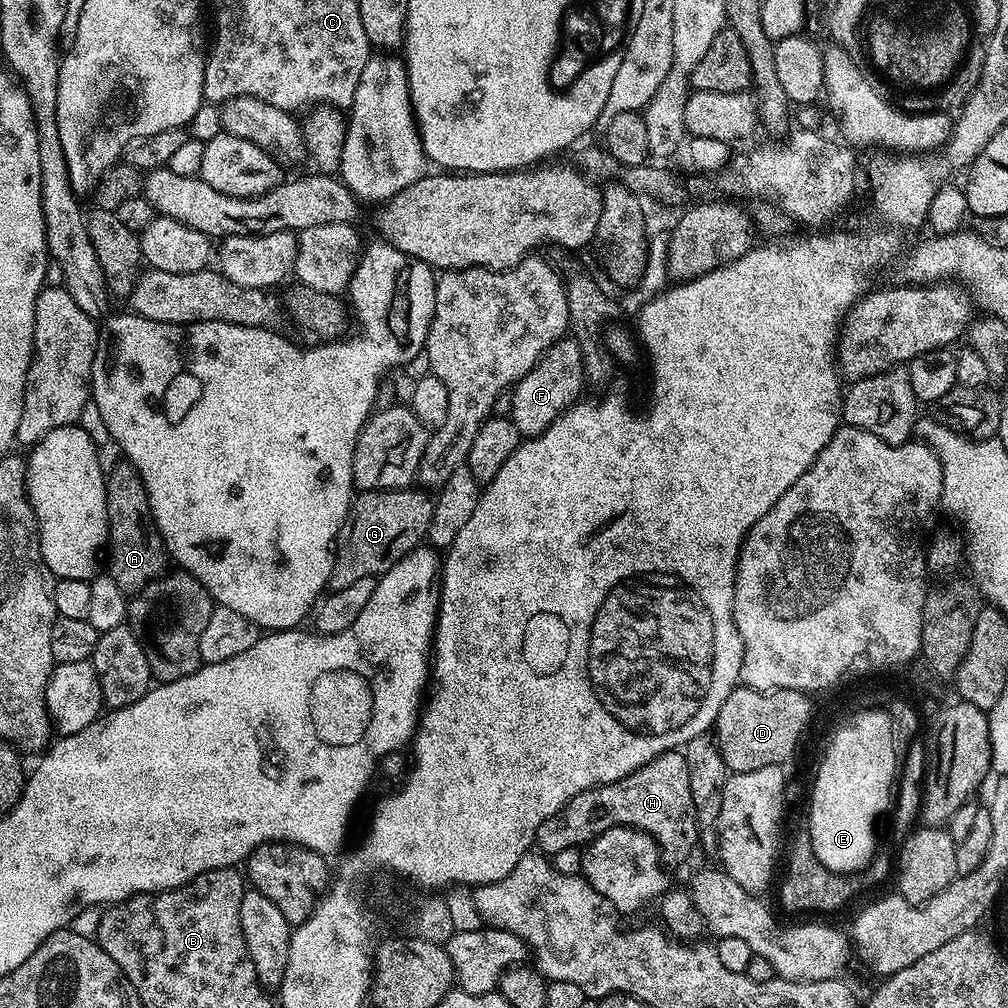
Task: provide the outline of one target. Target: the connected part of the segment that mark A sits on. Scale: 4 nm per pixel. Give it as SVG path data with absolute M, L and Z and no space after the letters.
M120 458L113 468L107 469L104 485L108 511L106 572L114 578L114 582L118 582L118 586L124 593L135 594L165 571L164 539L160 536L160 531L155 528L156 523L152 517L142 478L128 459Z

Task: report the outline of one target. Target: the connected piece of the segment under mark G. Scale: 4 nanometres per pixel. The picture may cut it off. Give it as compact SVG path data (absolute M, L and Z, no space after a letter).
M416 486L361 491L353 499L348 519L334 545L328 588L337 592L350 586L350 582L358 582L358 578L379 577L393 568L407 552L421 547L432 521L433 503L433 497Z

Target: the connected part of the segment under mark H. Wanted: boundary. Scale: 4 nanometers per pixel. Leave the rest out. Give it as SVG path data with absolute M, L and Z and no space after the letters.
M683 751L663 752L646 766L634 770L626 778L578 794L558 814L546 818L538 826L535 847L556 858L559 852L579 849L611 828L636 828L653 838L668 836L680 828L680 844L659 845L660 859L665 865L680 864L698 844L694 806L690 802L690 774Z

